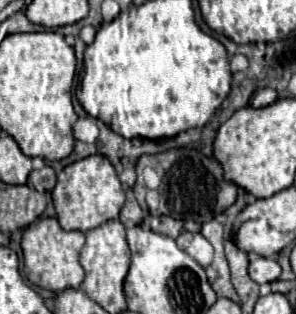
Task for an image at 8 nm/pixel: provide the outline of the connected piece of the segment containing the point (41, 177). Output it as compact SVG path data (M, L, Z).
M42 167L39 170L33 170L27 180L27 185L39 192L51 192L57 181L55 171L51 167Z

